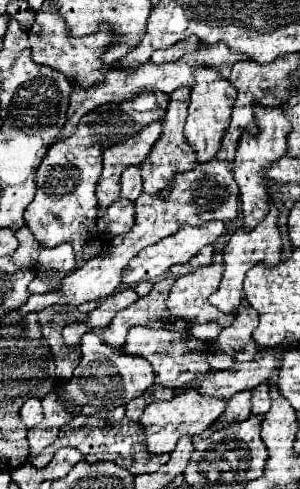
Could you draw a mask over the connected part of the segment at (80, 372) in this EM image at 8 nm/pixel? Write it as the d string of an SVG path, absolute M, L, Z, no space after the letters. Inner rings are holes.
M111 350L109 354L91 354L89 358L83 358L79 362L79 366L75 368L75 376L67 382L57 380L53 386L53 392L41 400L45 418L43 418L43 422L39 422L37 426L33 426L29 430L29 436L27 436L29 448L31 448L29 456L37 456L45 446L49 446L57 438L59 428L65 426L73 418L65 410L65 404L69 404L69 402L93 404L93 406L101 406L101 408L123 406L129 400L141 396L149 386L153 386L153 368L151 368L151 364L147 364L147 360L143 360L143 356L131 356L121 350Z

